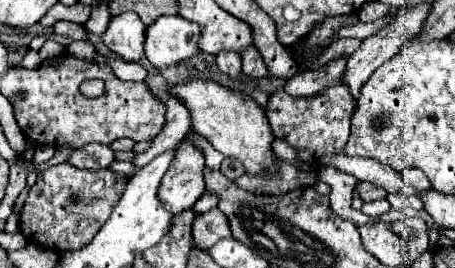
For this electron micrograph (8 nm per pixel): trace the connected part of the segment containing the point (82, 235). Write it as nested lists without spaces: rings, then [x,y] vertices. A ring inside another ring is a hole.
[[[68,162],[42,170],[30,188],[28,200],[20,212],[20,232],[28,244],[50,248],[56,252],[78,250],[90,244],[98,228],[108,220],[114,204],[118,204],[128,176],[112,170],[80,170]]]

